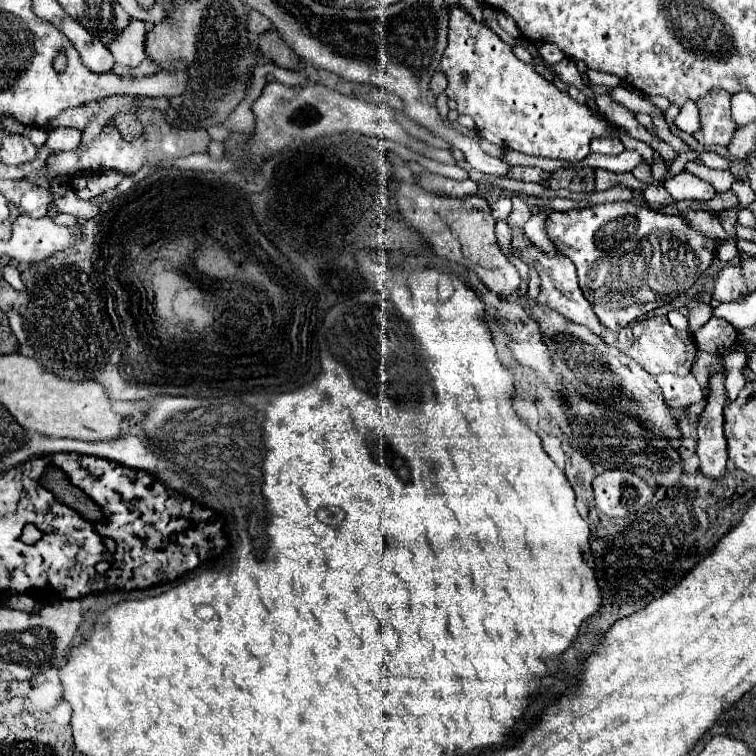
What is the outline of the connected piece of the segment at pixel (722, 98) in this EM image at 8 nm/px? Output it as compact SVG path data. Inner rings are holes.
M710 92L704 96L704 100L698 100L700 108L700 122L702 128L694 134L694 138L702 146L712 146L712 144L722 144L728 146L736 124L732 122L730 116L730 96L726 92Z

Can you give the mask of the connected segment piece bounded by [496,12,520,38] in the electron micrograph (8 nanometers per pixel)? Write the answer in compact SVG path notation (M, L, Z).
M496 12L496 14L498 14L498 24L500 24L500 28L502 28L502 30L506 30L510 36L518 38L518 36L520 36L520 30L516 28L516 22L512 20L512 16L508 18L504 12Z

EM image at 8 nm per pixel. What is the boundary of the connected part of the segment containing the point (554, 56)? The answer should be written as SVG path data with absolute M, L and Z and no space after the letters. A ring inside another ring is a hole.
M548 42L548 44L540 44L538 52L540 52L540 56L544 58L546 64L556 64L556 62L560 62L560 60L566 58L564 52L562 52L556 44L552 44L552 42Z

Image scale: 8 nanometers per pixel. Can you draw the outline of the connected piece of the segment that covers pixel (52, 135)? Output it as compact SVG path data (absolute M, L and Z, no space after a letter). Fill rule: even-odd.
M54 128L48 132L48 140L44 146L48 146L50 152L64 152L64 150L72 148L70 140L74 140L74 146L78 146L80 136L82 134L76 128Z

